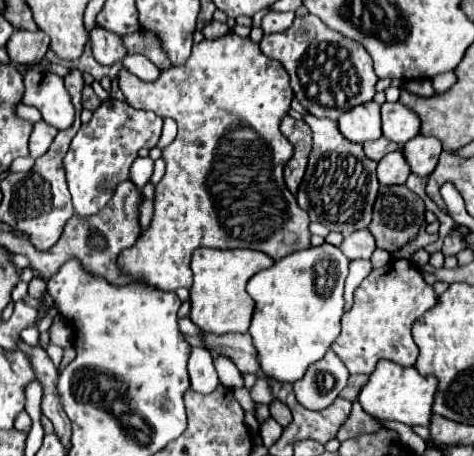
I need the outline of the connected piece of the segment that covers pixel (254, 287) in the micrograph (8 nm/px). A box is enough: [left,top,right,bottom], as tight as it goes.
[248,244,350,384]

